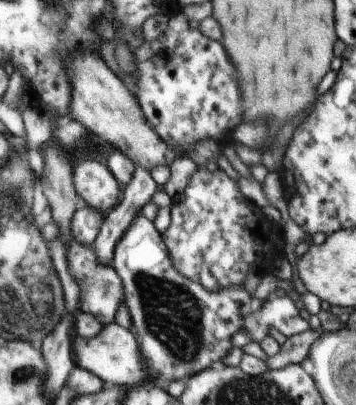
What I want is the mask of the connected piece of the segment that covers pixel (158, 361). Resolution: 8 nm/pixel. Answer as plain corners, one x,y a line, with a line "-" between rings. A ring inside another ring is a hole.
139,212
124,236
116,243
111,266
115,268
123,284
123,303
129,311
132,331
139,344
139,350
143,354
144,362
148,364
148,370
155,376
154,381
143,384
165,389
168,383
176,379
183,380
187,376
195,375
195,372
201,373
207,366
211,367
213,362
219,363
225,352
229,352
231,348
229,338
243,328
244,319
249,317
251,298
241,286
209,292
199,283
185,278
174,267
160,234
152,222
142,217

